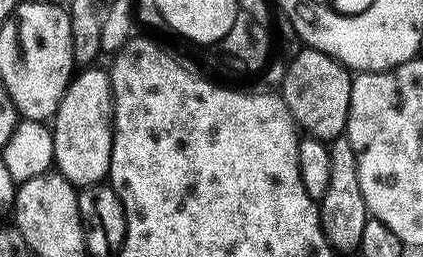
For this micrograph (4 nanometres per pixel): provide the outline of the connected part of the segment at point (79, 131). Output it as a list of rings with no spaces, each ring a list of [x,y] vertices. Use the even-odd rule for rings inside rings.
[[[99,65],[84,66],[65,89],[53,120],[54,170],[76,188],[104,182],[111,173],[114,122],[115,98],[111,92],[110,74],[104,68],[102,71]]]

